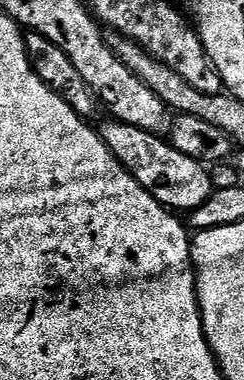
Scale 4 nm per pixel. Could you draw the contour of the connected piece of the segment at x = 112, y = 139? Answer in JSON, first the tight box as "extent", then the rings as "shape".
{"extent":[98,120,213,212],"shape":[[[107,120],[104,126],[98,127],[99,135],[105,140],[109,152],[117,156],[117,160],[131,175],[172,212],[190,212],[196,210],[209,200],[213,189],[211,174],[204,163],[193,160],[193,156],[185,156],[185,152],[177,152],[166,137],[159,134],[150,134],[141,128],[133,128],[133,124]]]}

